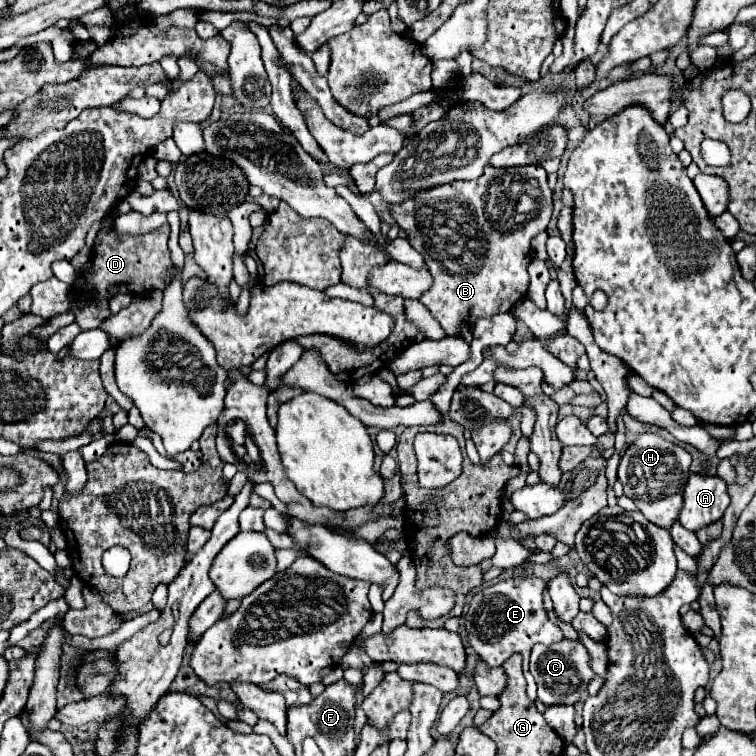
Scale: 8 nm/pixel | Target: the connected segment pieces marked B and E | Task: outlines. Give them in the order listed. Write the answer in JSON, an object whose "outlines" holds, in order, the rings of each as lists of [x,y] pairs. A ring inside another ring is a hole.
{"outlines":[[[[486,166],[484,174],[470,182],[452,182],[436,186],[418,194],[404,204],[390,206],[392,216],[408,234],[408,242],[422,252],[424,262],[434,276],[434,284],[420,302],[432,312],[448,336],[460,336],[464,328],[474,328],[476,320],[490,318],[500,312],[510,312],[512,306],[528,292],[528,264],[532,262],[530,240],[546,230],[552,216],[552,192],[546,182],[542,166],[514,166],[492,168]]],[[[534,576],[506,578],[506,580],[498,580],[494,584],[482,586],[478,592],[474,592],[474,596],[468,604],[468,612],[464,616],[466,640],[488,666],[504,664],[504,660],[514,652],[520,652],[524,656],[524,676],[528,682],[526,694],[532,696],[532,700],[536,700],[536,682],[528,670],[532,646],[538,642],[550,646],[564,638],[560,628],[550,622],[550,618],[544,610],[544,604],[542,604],[544,586],[546,586],[546,582],[542,578],[534,578]]]]}

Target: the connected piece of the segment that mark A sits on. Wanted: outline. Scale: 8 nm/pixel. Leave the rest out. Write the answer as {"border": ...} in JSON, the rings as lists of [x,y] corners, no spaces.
{"border":[[[690,474],[684,488],[684,506],[680,510],[680,522],[684,528],[696,532],[698,528],[722,518],[730,504],[728,486],[718,476]]]}

